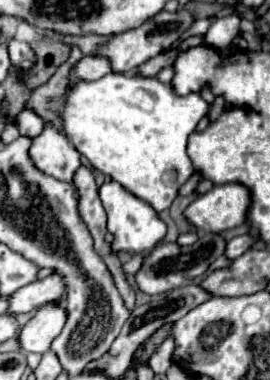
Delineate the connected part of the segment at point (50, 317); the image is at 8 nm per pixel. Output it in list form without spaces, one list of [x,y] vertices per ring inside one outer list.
[[[46,302],[36,310],[20,332],[20,344],[26,352],[48,352],[52,340],[60,334],[66,322],[66,308],[62,302]]]

